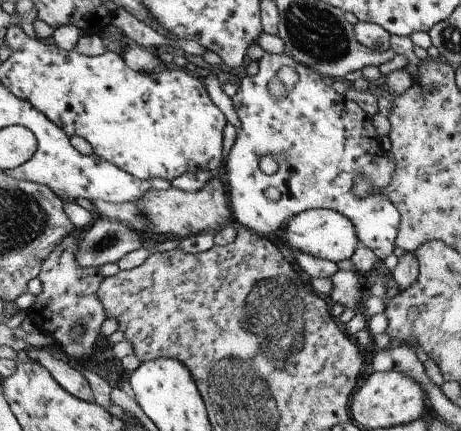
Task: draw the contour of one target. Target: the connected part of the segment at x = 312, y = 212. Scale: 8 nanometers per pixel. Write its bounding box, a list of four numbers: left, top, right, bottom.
[285,208,360,264]

